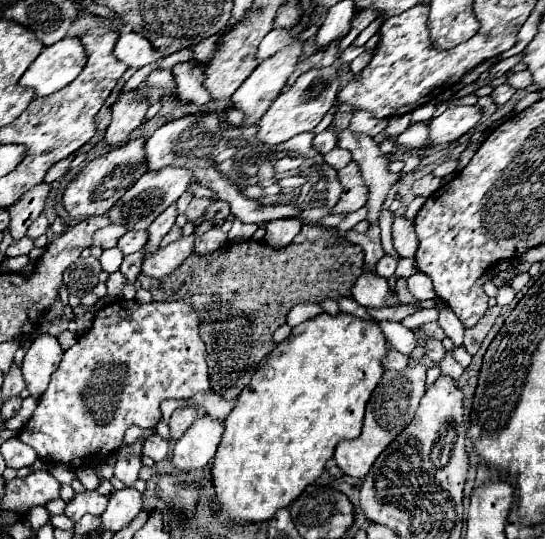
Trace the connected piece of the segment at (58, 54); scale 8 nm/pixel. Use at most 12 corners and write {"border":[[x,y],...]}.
{"border":[[80,39],[42,49],[20,83],[46,97],[72,83],[84,65]]}

